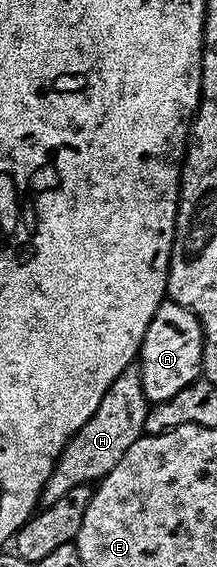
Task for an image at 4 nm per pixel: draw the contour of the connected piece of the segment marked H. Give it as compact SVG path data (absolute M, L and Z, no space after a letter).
M136 364L128 365L111 383L107 395L103 395L103 403L99 403L95 415L79 427L76 435L65 444L65 450L61 452L61 458L55 463L51 475L41 492L40 504L42 506L55 503L55 499L63 499L71 487L80 485L93 485L105 477L119 459L123 459L127 447L135 443L145 433L145 420L150 401L143 395L143 383L141 371Z

